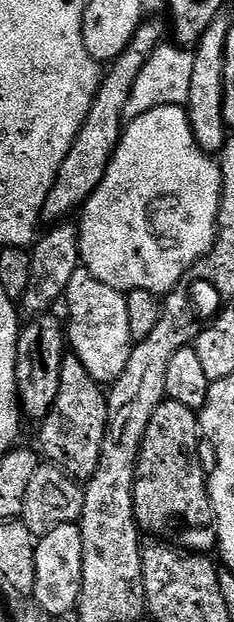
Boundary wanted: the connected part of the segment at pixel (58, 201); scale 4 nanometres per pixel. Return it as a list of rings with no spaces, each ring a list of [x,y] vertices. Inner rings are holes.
[[[148,16],[137,27],[129,47],[118,59],[106,66],[99,83],[99,90],[91,104],[87,122],[81,127],[73,147],[69,147],[69,155],[65,155],[65,163],[61,163],[61,171],[57,171],[57,179],[43,204],[44,222],[59,223],[70,218],[67,216],[74,209],[75,212],[82,210],[93,195],[93,191],[97,191],[101,179],[105,179],[105,171],[109,167],[115,148],[119,146],[121,130],[125,125],[125,106],[127,98],[133,91],[133,83],[137,83],[137,75],[141,75],[149,55],[159,45],[164,44],[163,32],[168,32],[169,25],[166,20],[163,21]]]

